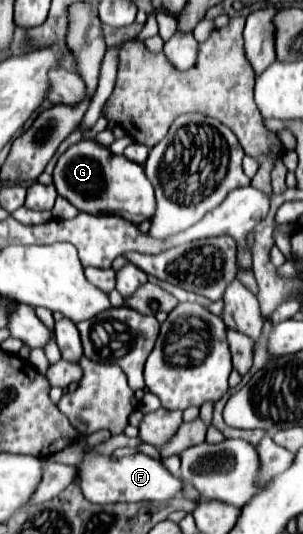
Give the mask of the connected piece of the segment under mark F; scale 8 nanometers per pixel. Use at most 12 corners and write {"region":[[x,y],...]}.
{"region":[[89,453],[79,465],[91,503],[169,501],[183,491],[161,459]]}

